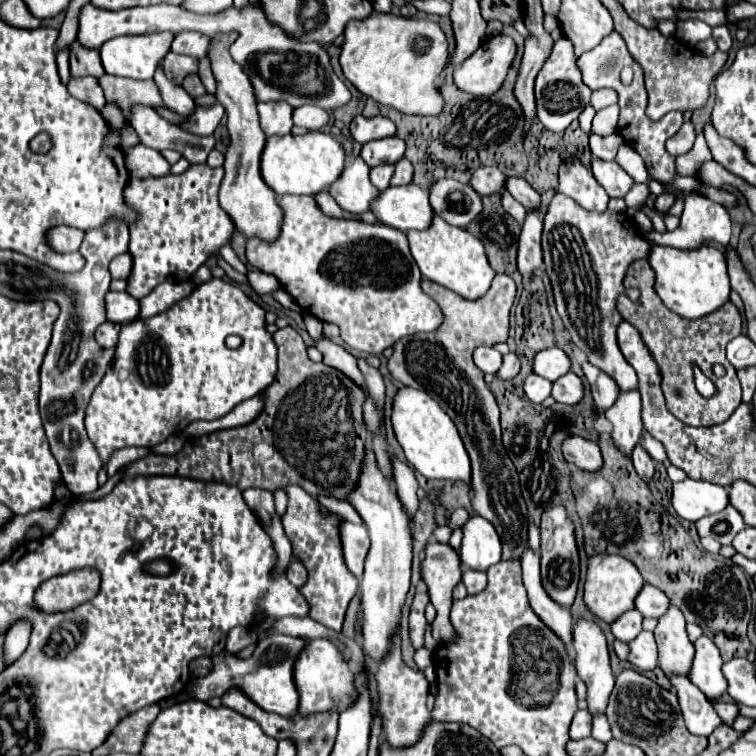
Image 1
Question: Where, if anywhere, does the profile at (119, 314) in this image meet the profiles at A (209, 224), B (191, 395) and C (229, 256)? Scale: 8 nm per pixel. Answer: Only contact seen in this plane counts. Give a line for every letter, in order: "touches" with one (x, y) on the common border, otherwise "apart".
A: touches (132, 295)
B: touches (129, 320)
C: apart

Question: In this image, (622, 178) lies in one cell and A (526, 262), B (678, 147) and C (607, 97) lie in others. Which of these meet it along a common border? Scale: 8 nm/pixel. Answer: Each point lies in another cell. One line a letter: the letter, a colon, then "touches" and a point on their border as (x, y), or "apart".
A: apart
B: apart
C: apart

